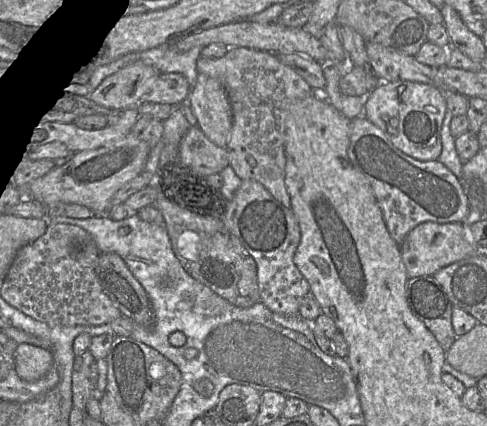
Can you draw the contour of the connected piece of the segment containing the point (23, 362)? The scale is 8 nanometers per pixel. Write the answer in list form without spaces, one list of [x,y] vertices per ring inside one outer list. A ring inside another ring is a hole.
[[[21,343],[16,350],[15,370],[26,381],[44,377],[53,368],[53,355],[49,349]]]

